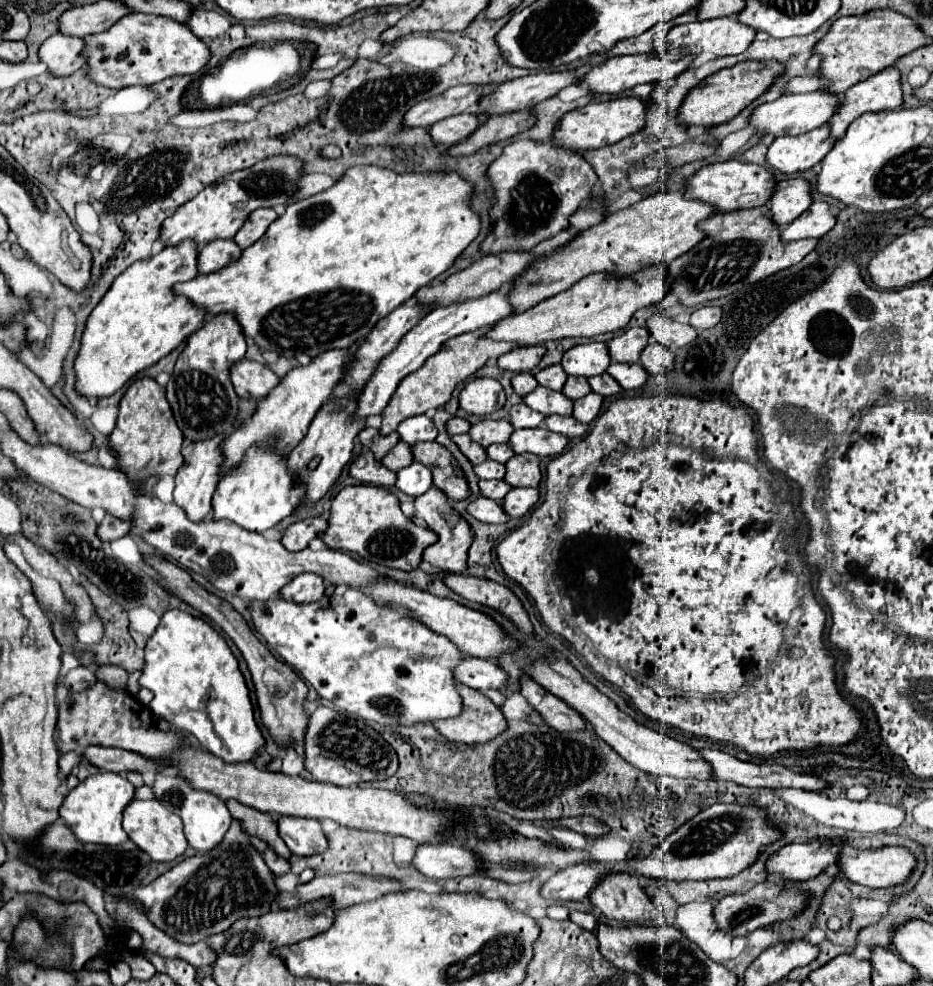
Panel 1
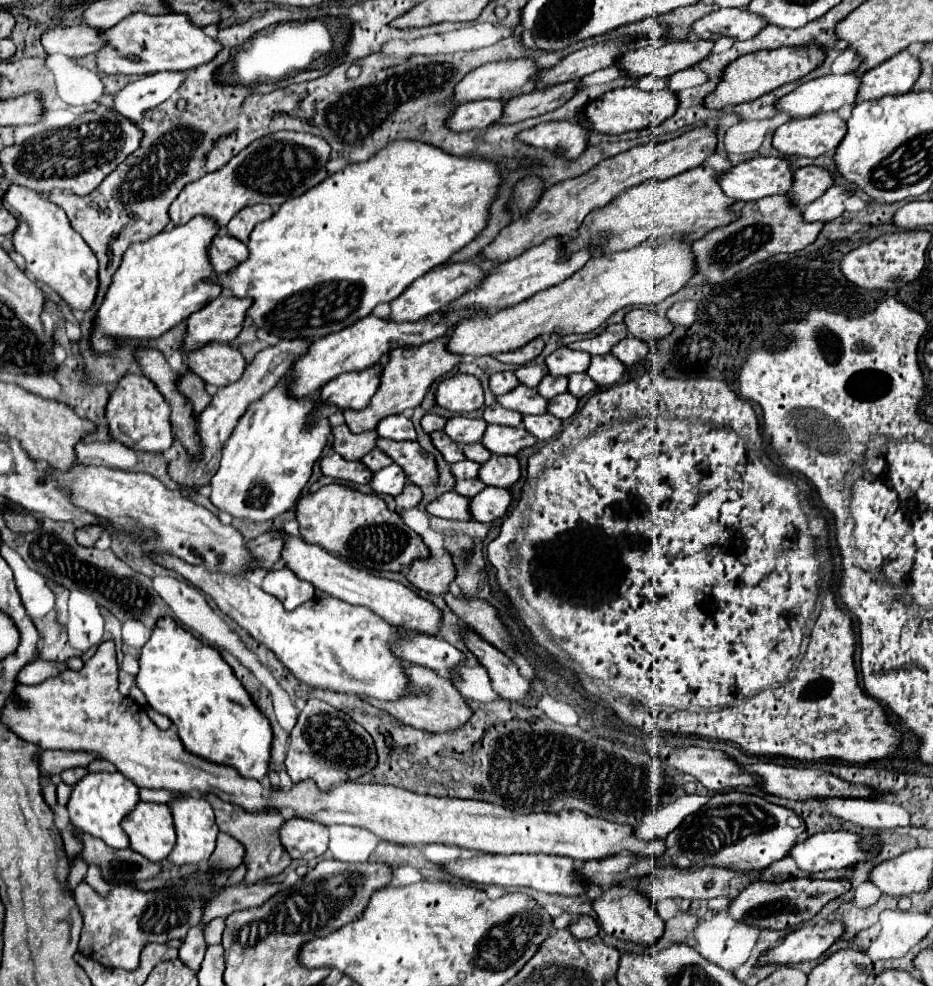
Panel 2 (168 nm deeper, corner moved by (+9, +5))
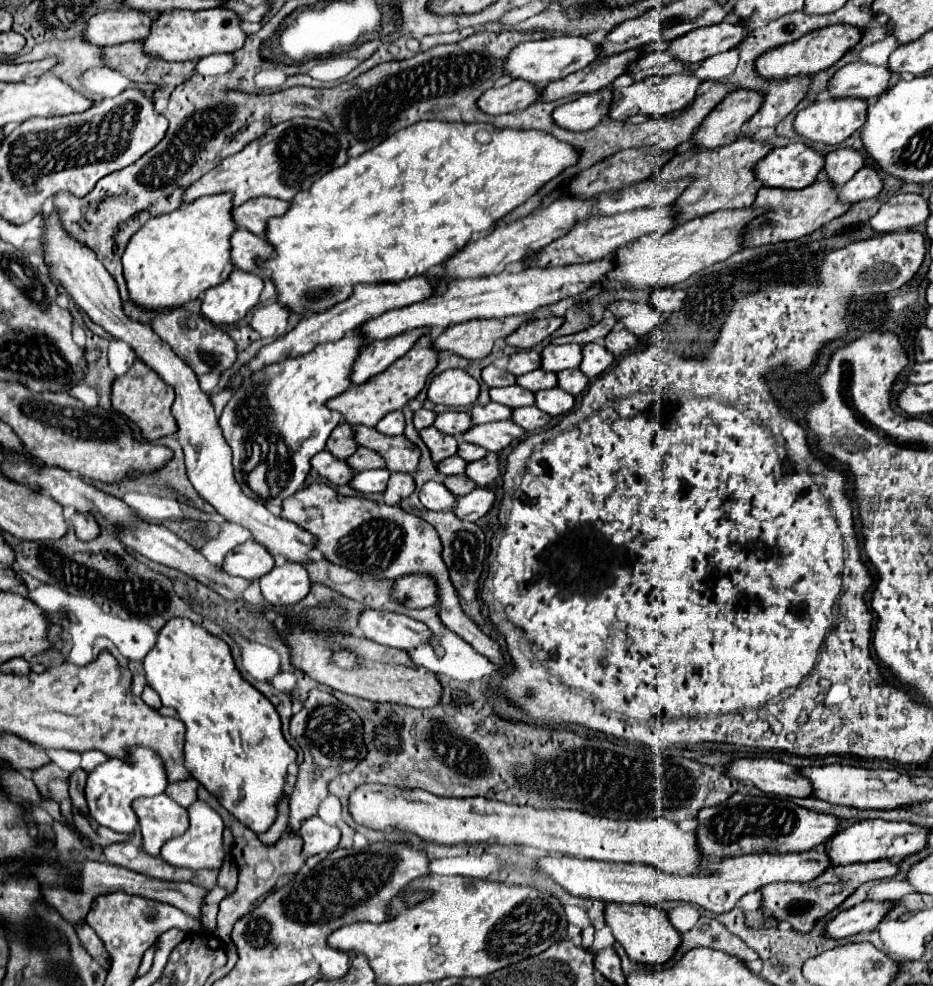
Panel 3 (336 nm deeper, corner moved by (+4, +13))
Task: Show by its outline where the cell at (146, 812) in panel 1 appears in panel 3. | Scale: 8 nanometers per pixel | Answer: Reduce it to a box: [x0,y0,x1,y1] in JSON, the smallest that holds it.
[134,794,188,856]

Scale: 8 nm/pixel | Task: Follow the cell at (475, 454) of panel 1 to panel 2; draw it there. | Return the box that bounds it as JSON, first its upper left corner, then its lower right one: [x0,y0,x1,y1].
[431,432,465,462]

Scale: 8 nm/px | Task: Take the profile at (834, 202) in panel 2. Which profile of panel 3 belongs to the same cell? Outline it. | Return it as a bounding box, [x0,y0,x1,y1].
[838,166,884,204]

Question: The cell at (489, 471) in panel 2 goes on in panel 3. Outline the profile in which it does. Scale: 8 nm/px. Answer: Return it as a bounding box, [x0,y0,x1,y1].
[464,452,500,486]

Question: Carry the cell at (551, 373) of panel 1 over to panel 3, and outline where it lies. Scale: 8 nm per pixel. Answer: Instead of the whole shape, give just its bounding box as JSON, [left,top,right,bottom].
[506,350,540,376]

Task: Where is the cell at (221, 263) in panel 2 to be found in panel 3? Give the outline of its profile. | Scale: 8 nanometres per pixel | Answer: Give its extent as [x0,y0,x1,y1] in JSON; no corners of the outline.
[232,228,274,272]

